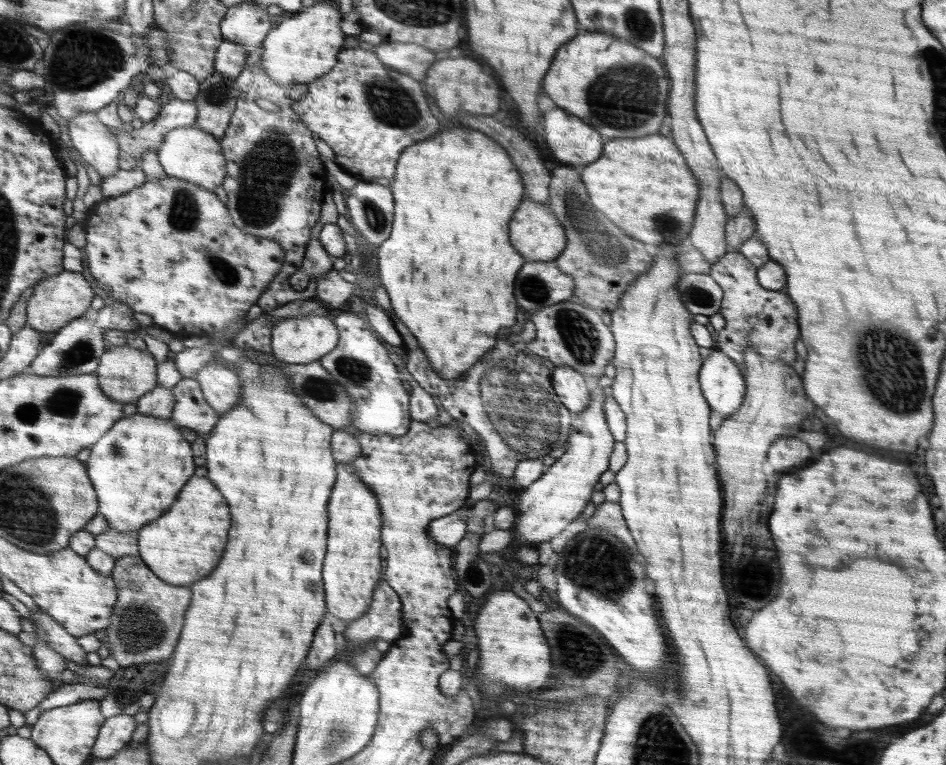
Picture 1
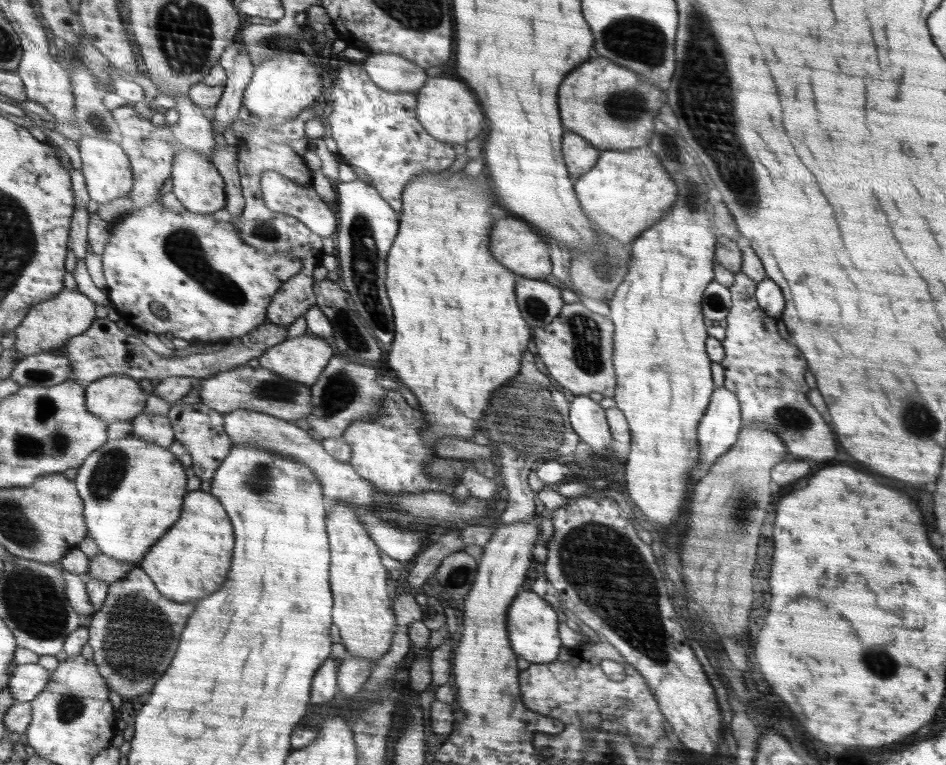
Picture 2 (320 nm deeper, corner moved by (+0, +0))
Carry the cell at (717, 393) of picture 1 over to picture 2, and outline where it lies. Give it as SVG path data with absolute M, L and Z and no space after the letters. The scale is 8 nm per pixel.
M725 387L715 389L710 406L698 428L700 444L704 444L704 456L700 456L700 464L712 466L720 458L720 454L730 451L739 440L742 427L739 397Z

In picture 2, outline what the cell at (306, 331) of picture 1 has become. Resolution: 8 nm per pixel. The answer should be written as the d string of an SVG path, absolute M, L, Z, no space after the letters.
M302 335L276 344L258 357L259 366L271 369L288 380L312 387L334 358L334 350L324 338Z

